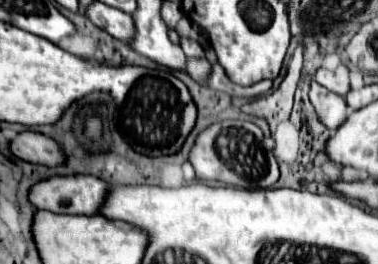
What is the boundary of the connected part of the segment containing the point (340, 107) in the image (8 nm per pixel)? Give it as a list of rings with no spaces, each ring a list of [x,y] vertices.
[[[312,82],[312,88],[310,88],[310,102],[312,106],[316,108],[320,120],[334,132],[344,120],[346,120],[346,114],[348,114],[348,106],[344,102],[342,96],[326,90],[324,86],[318,86],[318,82]]]

